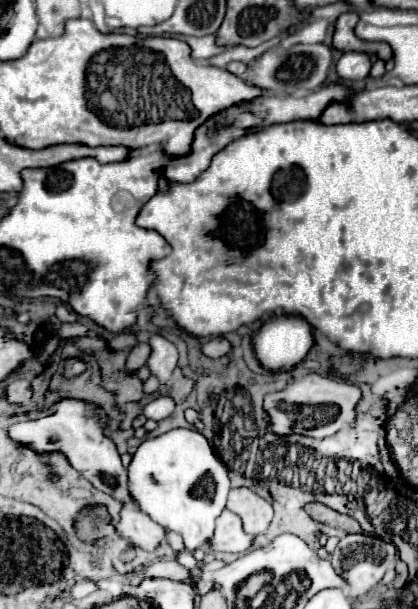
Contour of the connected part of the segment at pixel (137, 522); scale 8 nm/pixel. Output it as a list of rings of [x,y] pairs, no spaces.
[[[122,509],[116,529],[146,551],[154,551],[162,541],[162,527],[142,511]]]

